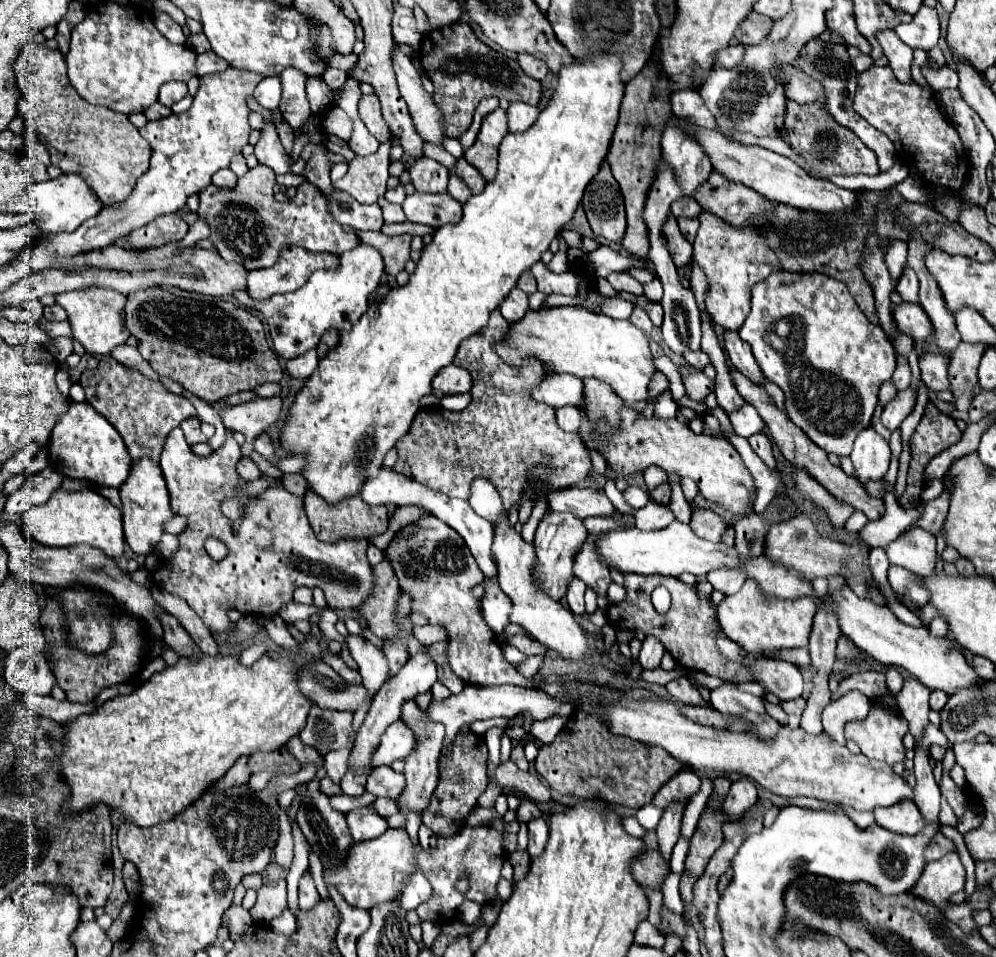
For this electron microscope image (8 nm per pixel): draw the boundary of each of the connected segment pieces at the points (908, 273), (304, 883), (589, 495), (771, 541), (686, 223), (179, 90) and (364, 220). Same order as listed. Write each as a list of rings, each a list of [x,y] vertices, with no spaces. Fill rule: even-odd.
[[[905,266],[903,276],[899,278],[895,290],[899,292],[903,302],[913,302],[913,304],[919,302],[919,296],[917,296],[919,294],[919,280],[917,280],[917,276],[915,276],[911,266]]]
[[[305,872],[303,878],[299,880],[299,908],[307,910],[311,906],[315,906],[315,902],[319,900],[319,892],[313,884],[313,878]]]
[[[575,486],[567,490],[551,492],[549,508],[555,512],[571,512],[577,518],[587,518],[587,516],[613,518],[619,514],[603,490],[599,492],[599,490],[575,488]]]
[[[797,516],[791,520],[783,520],[779,524],[773,524],[767,538],[765,538],[765,554],[773,558],[775,562],[785,564],[787,568],[799,570],[807,580],[815,580],[817,576],[843,576],[849,588],[859,598],[869,598],[871,588],[879,588],[875,578],[869,570],[869,548],[865,544],[843,544],[835,542],[831,538],[819,536],[813,522],[807,516]]]
[[[679,218],[677,222],[679,222],[679,228],[685,234],[685,238],[689,242],[693,242],[697,234],[697,228],[699,228],[699,220],[697,218]]]
[[[167,82],[159,90],[159,102],[165,106],[173,106],[181,98],[187,96],[187,84],[185,82]]]
[[[333,188],[331,196],[323,194],[327,200],[327,210],[331,212],[333,220],[341,226],[351,226],[353,230],[375,230],[379,232],[383,226],[381,208],[377,204],[363,206],[351,198],[351,194]]]

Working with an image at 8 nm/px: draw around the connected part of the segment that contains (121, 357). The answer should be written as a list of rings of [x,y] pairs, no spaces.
[[[121,344],[121,346],[117,346],[117,348],[111,352],[111,356],[113,356],[117,362],[121,362],[123,366],[133,368],[133,370],[138,370],[151,380],[159,381],[160,376],[151,368],[147,361],[141,358],[137,346]]]

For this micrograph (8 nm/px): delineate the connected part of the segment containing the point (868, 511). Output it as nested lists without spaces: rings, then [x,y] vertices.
[[[731,370],[731,378],[735,382],[735,388],[739,390],[739,394],[743,396],[743,400],[747,404],[751,404],[759,416],[763,418],[763,422],[767,424],[769,428],[769,434],[771,438],[775,440],[775,444],[779,446],[781,454],[797,468],[805,468],[811,472],[811,476],[821,484],[825,486],[839,502],[845,502],[845,504],[851,504],[855,510],[861,510],[869,520],[879,520],[883,514],[885,514],[885,504],[881,498],[873,498],[865,492],[865,488],[853,478],[853,476],[847,476],[839,466],[833,466],[829,460],[827,460],[827,452],[823,452],[817,444],[811,444],[811,440],[807,440],[807,436],[803,436],[803,430],[801,428],[795,428],[795,424],[791,424],[791,420],[787,418],[787,414],[783,416],[783,412],[773,404],[771,396],[767,396],[767,392],[757,386],[757,384],[751,384],[751,380],[747,380],[739,370]]]

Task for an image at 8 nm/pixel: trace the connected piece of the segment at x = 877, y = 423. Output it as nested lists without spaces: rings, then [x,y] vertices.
[[[878,403],[873,414],[873,428],[889,442],[891,437],[891,431],[887,430],[883,424],[881,424],[881,414],[883,412],[882,406]]]

